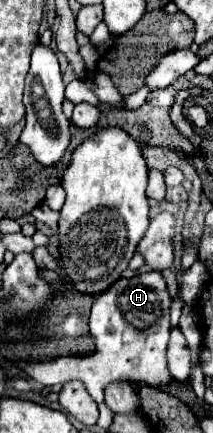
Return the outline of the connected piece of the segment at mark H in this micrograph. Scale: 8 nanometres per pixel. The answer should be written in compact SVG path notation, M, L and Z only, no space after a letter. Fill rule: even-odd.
M141 271L139 275L133 277L125 277L121 281L117 281L117 285L113 285L113 289L101 293L101 297L97 297L93 301L91 307L91 315L89 315L89 329L91 329L91 337L95 341L97 351L91 357L59 357L53 361L41 361L41 363L25 363L19 361L17 367L27 373L27 377L35 379L41 385L61 385L65 381L81 381L85 385L85 389L89 391L89 395L97 401L103 403L103 387L109 381L141 381L149 387L159 387L161 383L169 381L169 369L167 369L167 343L169 343L169 305L171 305L171 297L165 285L165 279L159 271Z

